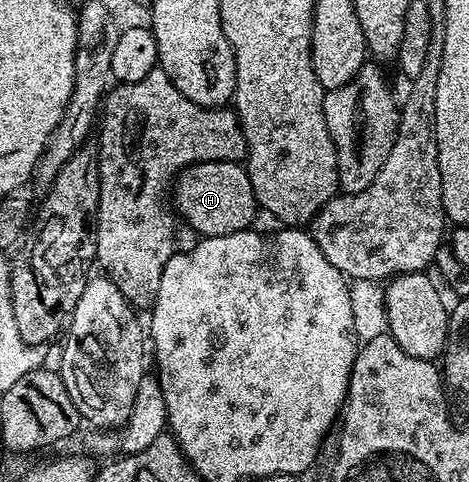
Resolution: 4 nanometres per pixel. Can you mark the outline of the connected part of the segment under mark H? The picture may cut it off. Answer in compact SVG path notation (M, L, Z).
M200 162L187 166L178 175L178 213L200 236L230 236L253 225L258 215L254 188L247 169L239 162Z

